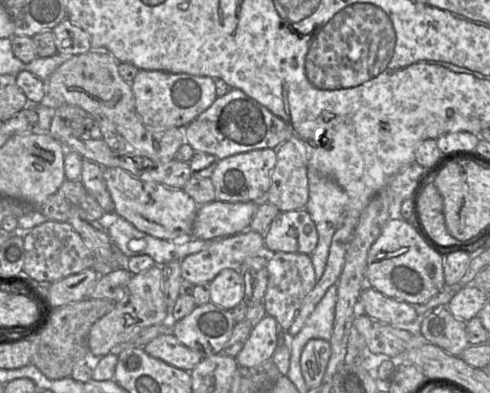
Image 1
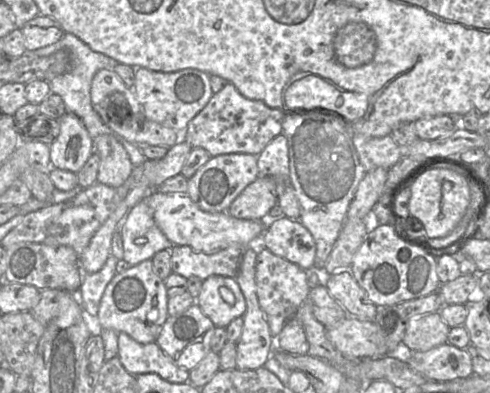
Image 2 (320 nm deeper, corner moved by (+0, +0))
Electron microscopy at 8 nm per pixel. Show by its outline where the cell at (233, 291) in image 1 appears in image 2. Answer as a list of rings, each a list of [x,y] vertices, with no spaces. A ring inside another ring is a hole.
[[[224,276],[203,280],[195,303],[218,328],[227,328],[235,318],[243,317],[247,306],[236,279]]]

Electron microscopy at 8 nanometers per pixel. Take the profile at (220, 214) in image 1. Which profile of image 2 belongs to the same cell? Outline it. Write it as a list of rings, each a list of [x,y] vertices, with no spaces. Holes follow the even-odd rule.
[[[257,177],[226,210],[237,219],[265,221],[270,209],[278,203],[277,185],[271,177]]]

